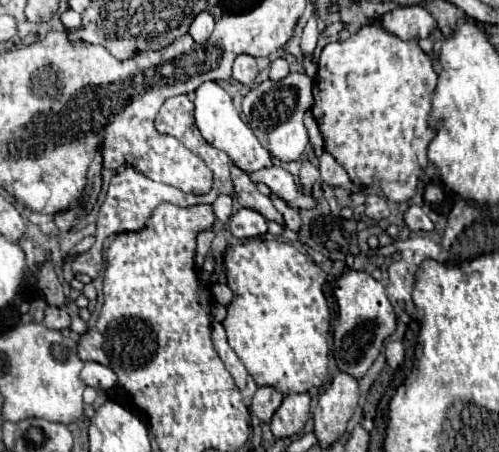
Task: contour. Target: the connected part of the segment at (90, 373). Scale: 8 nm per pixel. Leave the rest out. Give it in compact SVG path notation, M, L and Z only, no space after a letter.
M85 362L81 370L81 380L95 390L109 390L117 384L115 372L109 366L103 366L99 362Z

